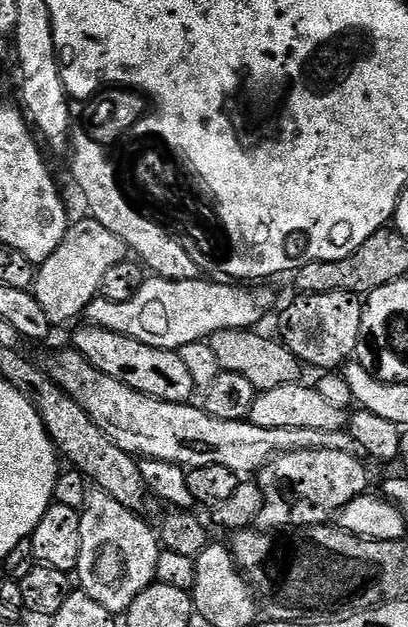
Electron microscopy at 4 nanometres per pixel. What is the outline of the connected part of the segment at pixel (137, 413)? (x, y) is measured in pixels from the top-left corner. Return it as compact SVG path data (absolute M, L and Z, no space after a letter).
M67 347L63 349L48 365L45 371L70 395L79 406L105 431L105 435L121 451L131 454L136 459L157 459L165 463L182 465L184 469L196 469L197 467L209 467L220 465L229 467L229 471L240 475L255 475L260 469L264 469L274 457L289 451L345 451L355 453L357 446L350 433L346 431L316 431L310 427L257 427L250 419L245 421L226 421L225 419L213 419L206 409L195 403L169 403L156 397L145 395L141 391L133 391L133 387L125 387L125 383L117 383L117 379L109 379L93 363L89 363L74 349Z

